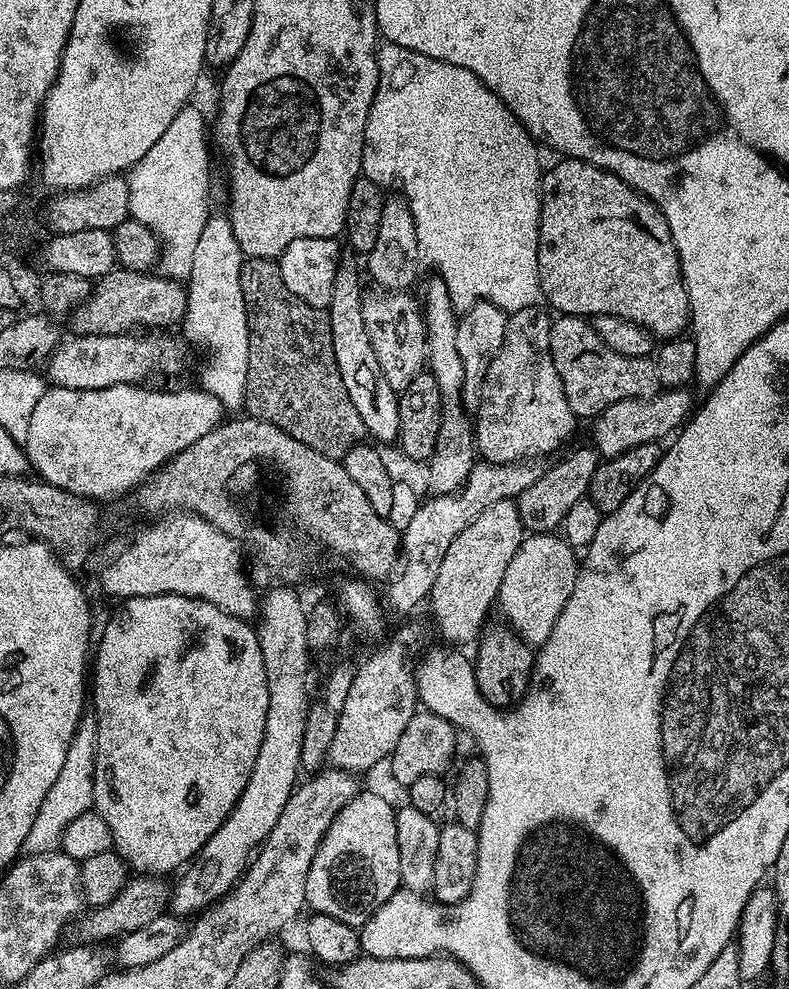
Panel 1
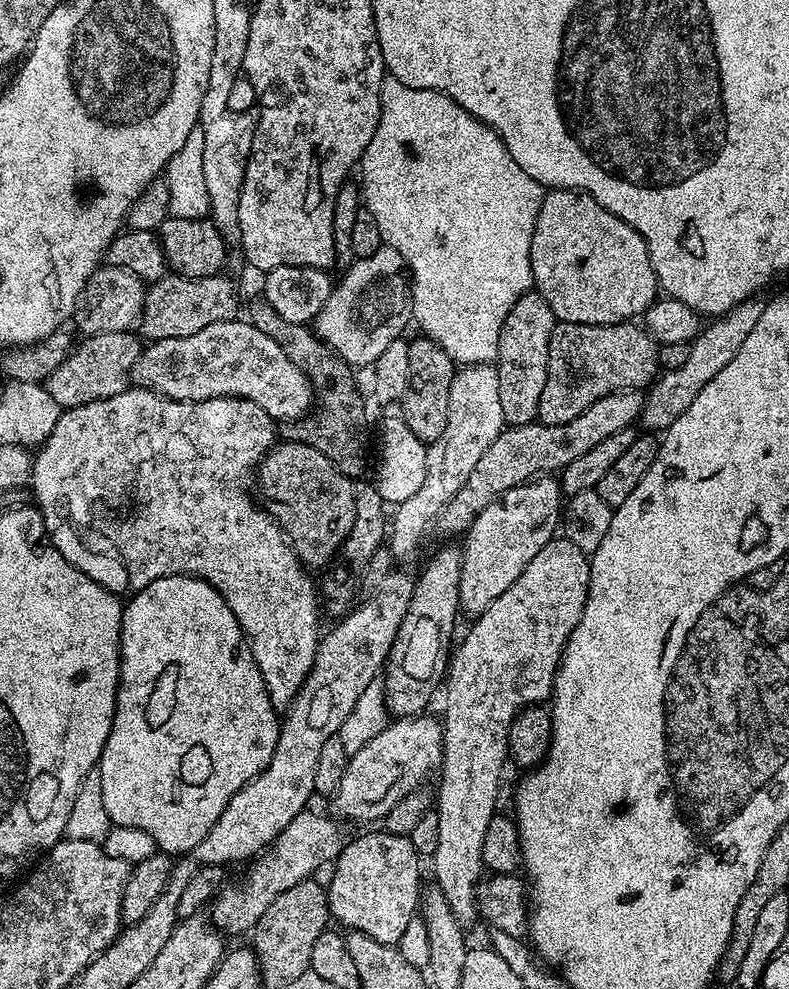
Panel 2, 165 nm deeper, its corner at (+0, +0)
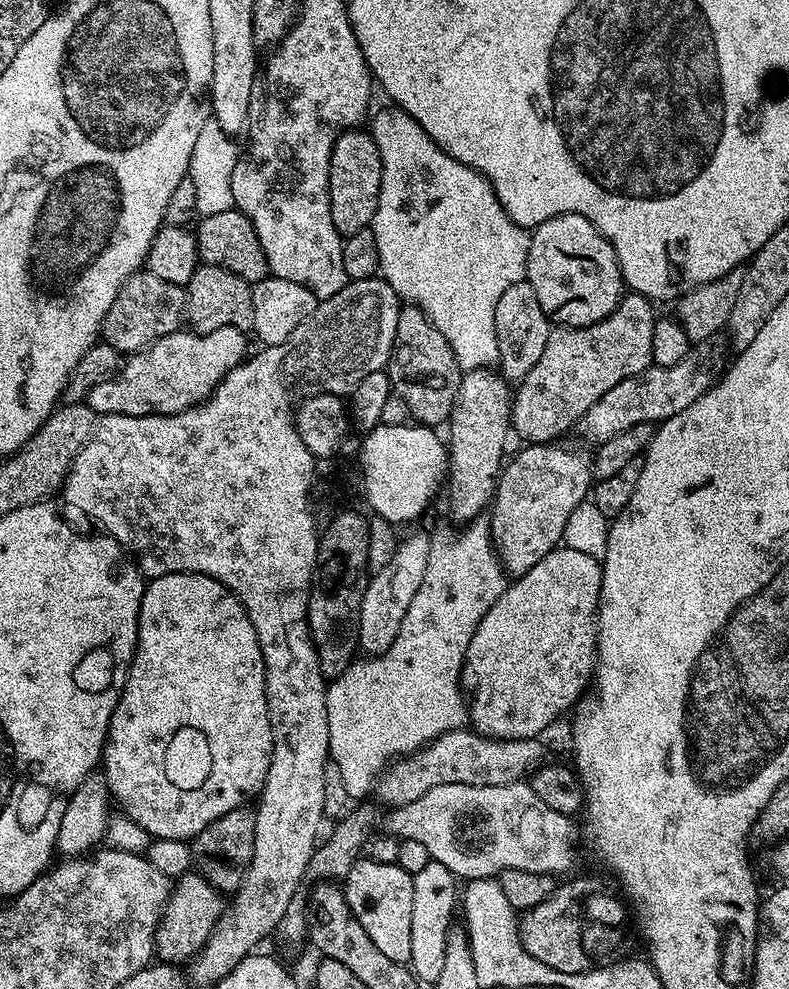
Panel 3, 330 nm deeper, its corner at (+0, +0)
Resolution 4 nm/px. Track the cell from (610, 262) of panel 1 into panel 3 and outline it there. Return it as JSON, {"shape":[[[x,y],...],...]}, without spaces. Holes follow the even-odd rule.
{"shape":[[[558,214],[531,229],[526,279],[553,325],[588,328],[605,320],[626,295],[618,258],[606,237],[582,214]]]}

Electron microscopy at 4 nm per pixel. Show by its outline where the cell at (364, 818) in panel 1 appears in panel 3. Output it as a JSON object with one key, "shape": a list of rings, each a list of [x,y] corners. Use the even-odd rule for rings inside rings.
{"shape":[[[361,858],[350,870],[350,874],[342,881],[344,897],[358,922],[362,922],[362,930],[370,934],[374,946],[399,964],[408,964],[410,961],[410,910],[414,910],[414,882],[412,876],[406,870],[402,870],[396,864],[386,862],[374,862],[367,858]]]}

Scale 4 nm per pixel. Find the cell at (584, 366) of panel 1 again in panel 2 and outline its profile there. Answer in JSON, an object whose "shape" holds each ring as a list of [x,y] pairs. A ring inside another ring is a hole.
{"shape":[[[559,321],[550,338],[546,386],[538,402],[539,423],[565,425],[587,407],[614,392],[649,387],[659,373],[659,347],[635,323],[584,324]]]}

